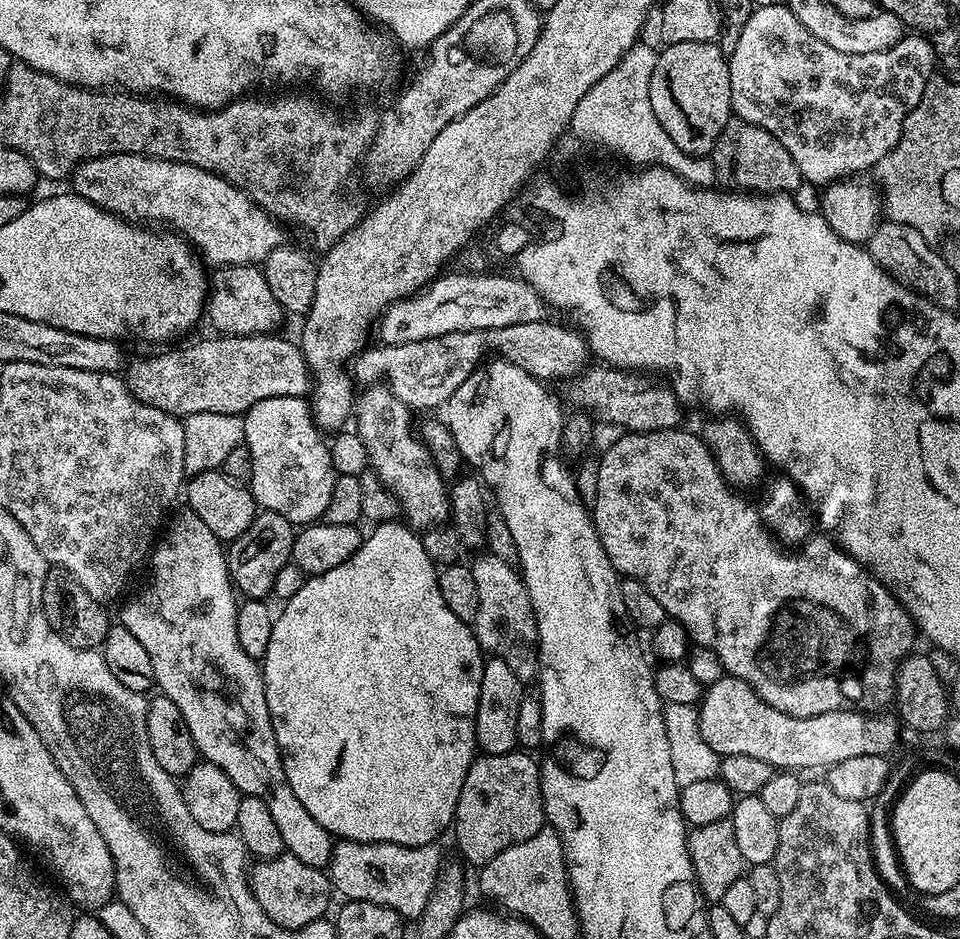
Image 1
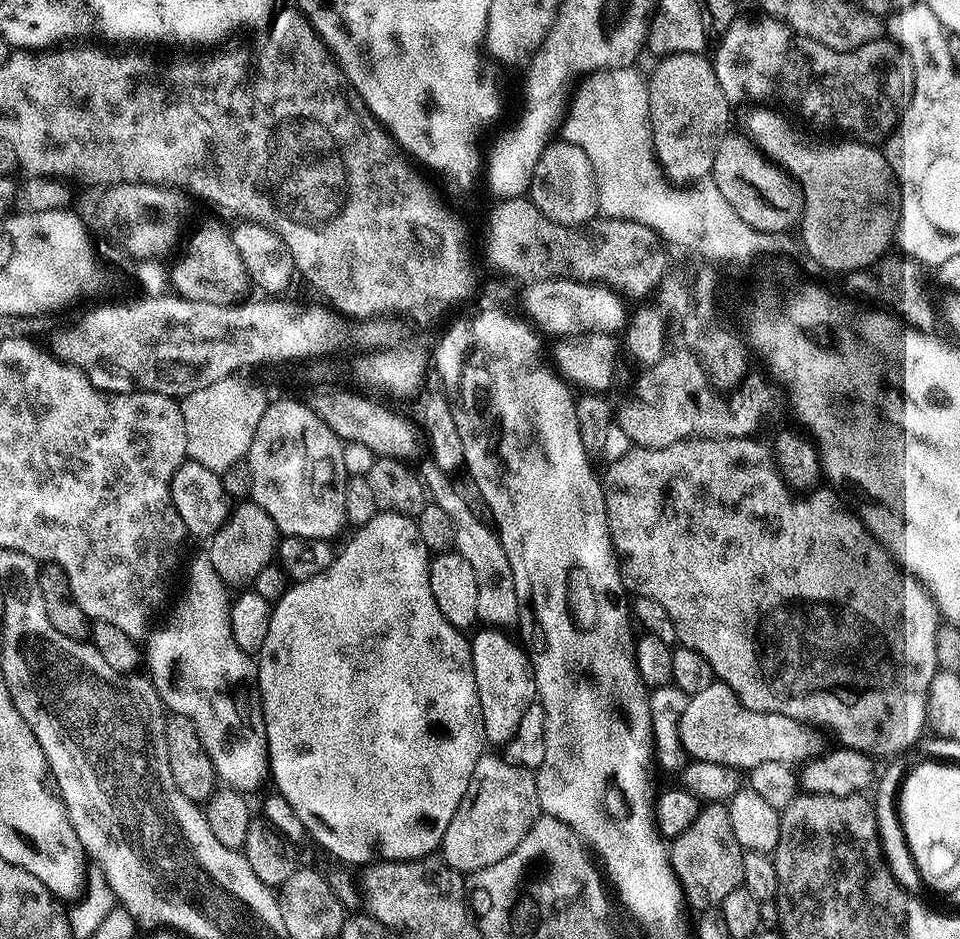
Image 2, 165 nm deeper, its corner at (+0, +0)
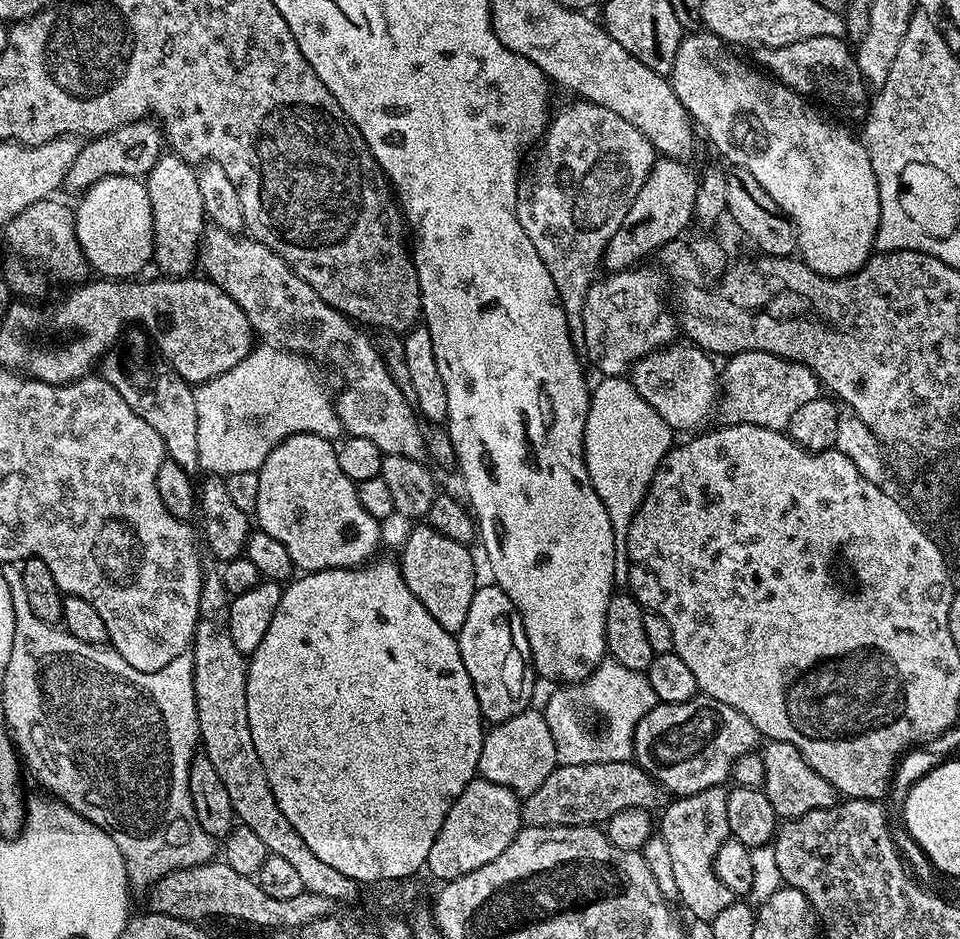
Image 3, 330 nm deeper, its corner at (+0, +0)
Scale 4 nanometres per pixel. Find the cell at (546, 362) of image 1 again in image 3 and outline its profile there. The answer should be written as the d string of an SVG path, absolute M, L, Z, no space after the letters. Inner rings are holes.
M673 342L668 345L667 348L660 348L656 352L652 352L649 356L644 356L640 359L637 364L632 365L632 371L630 373L630 379L634 387L638 390L638 394L642 394L642 398L646 398L646 402L650 402L650 406L654 406L654 410L658 410L658 414L662 418L662 422L666 422L669 428L675 430L677 433L680 432L688 432L691 433L693 430L699 429L701 426L699 424L704 424L708 420L708 415L713 415L714 409L718 404L718 364L716 368L717 361L713 359L709 353L705 352L703 348L696 347L695 344L691 342L683 342L684 344L680 344L681 342Z

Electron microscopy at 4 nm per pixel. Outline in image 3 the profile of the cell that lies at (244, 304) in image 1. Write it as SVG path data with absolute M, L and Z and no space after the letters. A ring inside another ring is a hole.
M175 154L161 155L156 165L148 171L146 187L150 194L152 234L154 237L154 264L168 278L189 275L192 263L197 263L198 249L206 231L206 217L202 194L198 191L196 168Z

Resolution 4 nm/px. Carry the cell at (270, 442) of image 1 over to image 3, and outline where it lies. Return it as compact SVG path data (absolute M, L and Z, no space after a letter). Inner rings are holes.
M294 434L270 452L258 472L258 506L254 520L259 531L278 538L290 553L293 565L301 573L335 568L359 568L371 561L380 548L381 521L374 519L358 502L357 484L338 466L337 445L318 434Z

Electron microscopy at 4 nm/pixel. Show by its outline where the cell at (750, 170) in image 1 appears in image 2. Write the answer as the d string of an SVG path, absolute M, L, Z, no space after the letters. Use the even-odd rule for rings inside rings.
M726 134L720 139L714 154L710 179L717 184L719 193L734 206L734 211L756 231L774 232L794 229L804 214L804 194L799 184L770 160L747 135Z

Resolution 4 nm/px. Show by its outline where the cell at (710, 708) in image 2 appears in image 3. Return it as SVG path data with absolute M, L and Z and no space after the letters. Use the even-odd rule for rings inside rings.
M697 694L677 704L657 702L638 722L634 756L666 793L679 798L723 785L732 775L732 764L753 751L756 740L758 733L750 718L726 702Z

